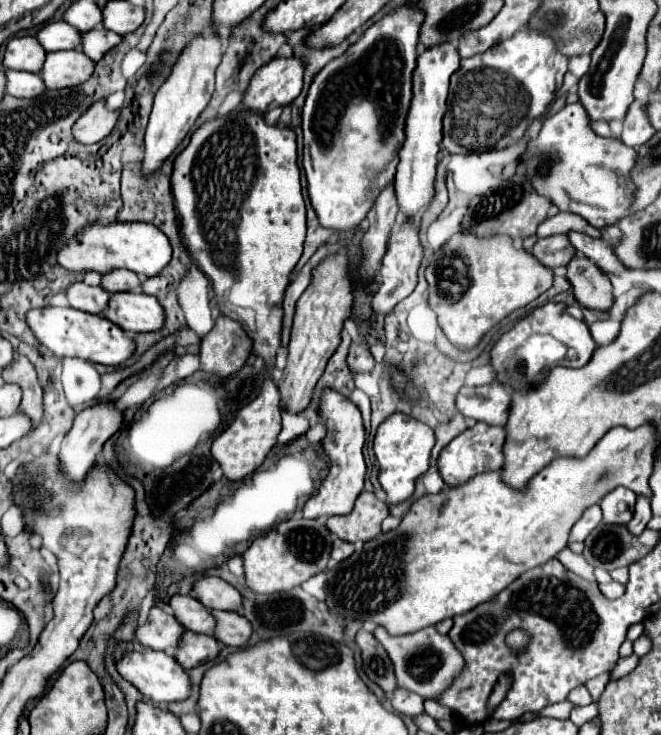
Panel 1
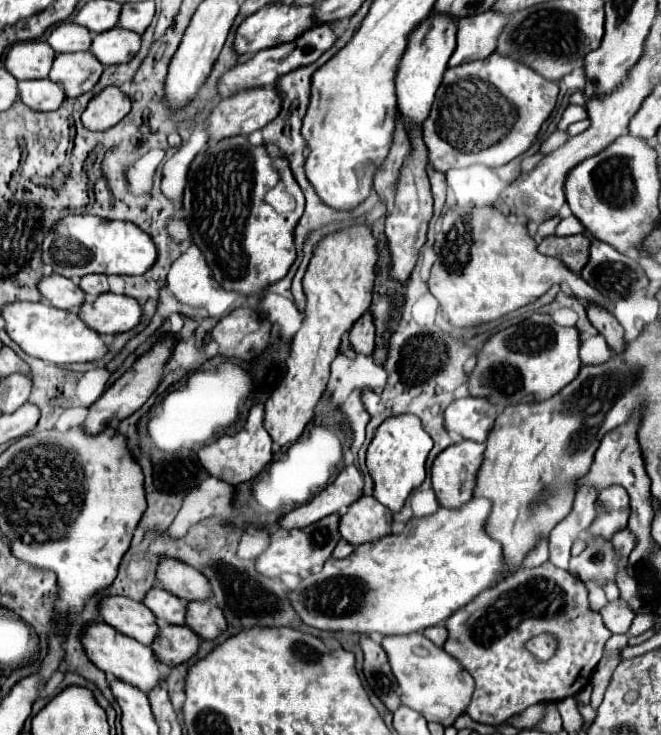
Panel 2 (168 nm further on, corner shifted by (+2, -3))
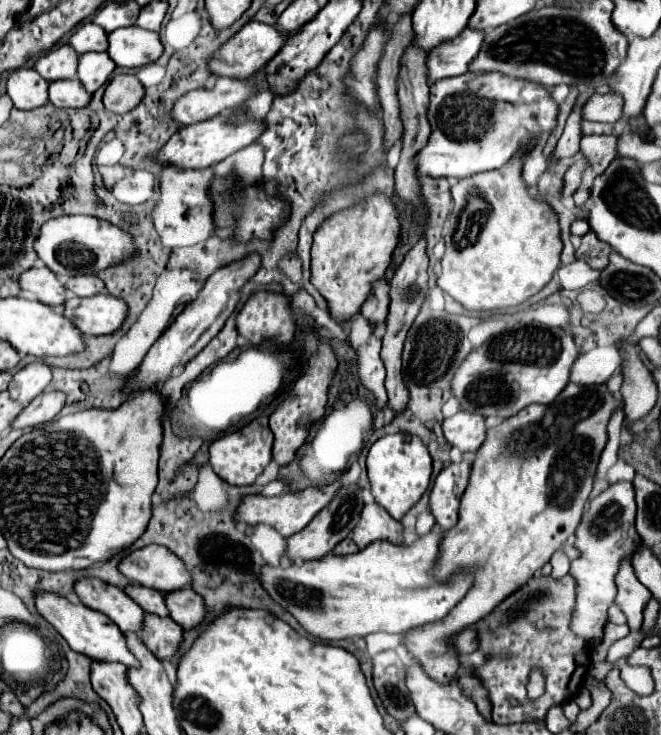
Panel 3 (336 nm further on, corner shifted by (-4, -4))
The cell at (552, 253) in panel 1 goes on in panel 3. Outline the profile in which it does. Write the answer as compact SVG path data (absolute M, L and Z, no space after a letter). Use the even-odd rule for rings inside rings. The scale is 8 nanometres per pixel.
M587 232L583 238L581 238L581 246L577 248L575 256L577 258L583 258L587 260L587 264L593 268L593 270L603 270L607 266L607 256L611 252L611 246L601 242L593 232Z

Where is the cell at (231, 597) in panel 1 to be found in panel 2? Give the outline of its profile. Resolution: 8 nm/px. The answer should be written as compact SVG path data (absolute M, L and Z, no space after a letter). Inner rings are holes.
M161 555L155 569L155 579L165 591L185 601L203 601L211 597L211 585L207 583L207 579L203 579L199 571L195 571L187 563L181 563L179 559Z

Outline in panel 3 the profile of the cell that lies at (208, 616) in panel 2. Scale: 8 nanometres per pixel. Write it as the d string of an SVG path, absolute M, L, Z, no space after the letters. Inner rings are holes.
M183 588L183 590L169 592L167 594L167 608L171 612L169 616L179 626L183 626L185 630L191 630L191 628L199 626L205 620L205 616L207 616L205 602L191 588Z

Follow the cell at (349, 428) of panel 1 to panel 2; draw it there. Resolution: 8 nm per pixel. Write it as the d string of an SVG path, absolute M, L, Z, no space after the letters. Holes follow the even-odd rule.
M345 467L337 475L337 479L331 485L327 485L317 497L313 497L305 505L299 505L297 509L281 515L277 525L285 527L285 529L301 529L301 527L307 527L307 523L315 523L335 511L341 511L341 515L343 515L347 511L347 507L353 501L357 501L361 495L363 495L361 473L355 467Z

